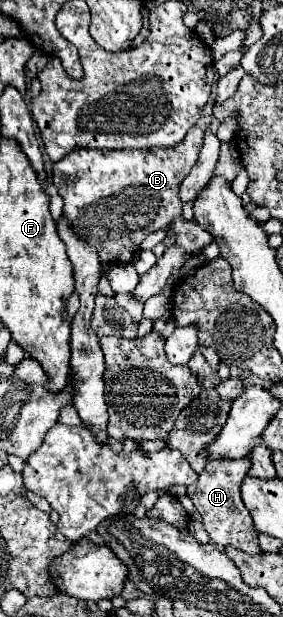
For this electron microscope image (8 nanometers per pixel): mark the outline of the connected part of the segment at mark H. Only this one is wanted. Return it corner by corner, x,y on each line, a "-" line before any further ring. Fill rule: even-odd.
248,456
240,460
210,458
202,474
198,476
198,480
188,488
188,498
194,502
196,510
202,514
202,522
212,544
234,546
246,554
260,554
258,532
254,530
250,512
246,510
240,496
240,486
244,478
248,476
250,468
252,468
252,462

